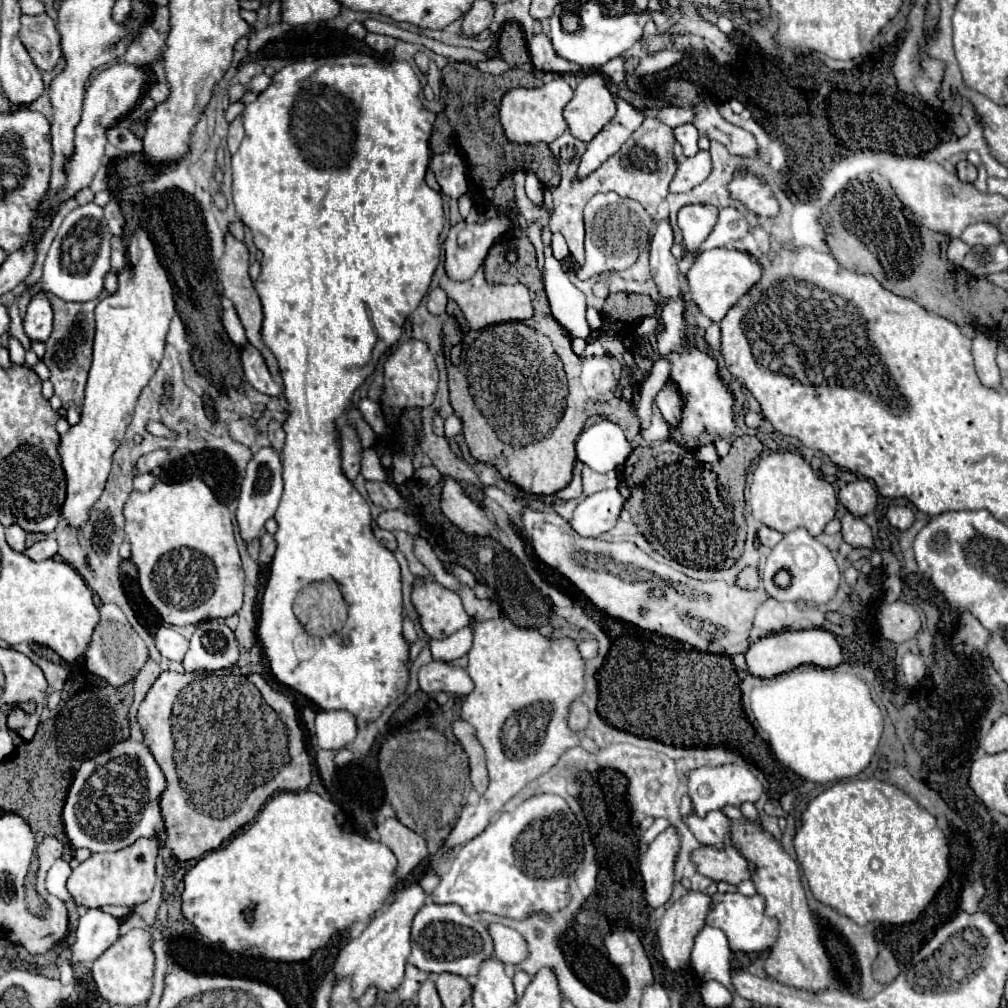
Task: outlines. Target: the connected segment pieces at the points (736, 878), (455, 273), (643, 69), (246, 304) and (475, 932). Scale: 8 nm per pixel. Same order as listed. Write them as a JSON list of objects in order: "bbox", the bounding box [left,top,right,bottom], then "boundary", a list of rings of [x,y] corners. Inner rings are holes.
[{"bbox":[692,846,754,886],"boundary":[[[704,846],[692,854],[692,860],[698,872],[714,882],[728,882],[738,886],[744,880],[750,880],[754,874],[748,868],[748,860],[734,846],[724,850],[714,850]]]},{"bbox":[444,214,512,280],"boundary":[[[506,214],[484,224],[456,224],[450,228],[444,242],[446,274],[454,280],[468,280],[482,266],[490,246],[512,228]]]},{"bbox":[636,50,684,76],"boundary":[[[662,50],[646,60],[640,62],[640,66],[636,68],[636,74],[638,76],[644,76],[644,74],[652,74],[652,72],[658,72],[658,70],[664,70],[672,64],[676,64],[680,58],[684,56],[684,52],[670,52],[670,50]]]},{"bbox":[217,232,280,378],"boundary":[[[228,232],[228,234],[226,234],[226,250],[224,250],[224,256],[220,258],[217,266],[220,266],[224,294],[234,302],[234,306],[236,306],[236,310],[238,310],[238,316],[240,316],[240,320],[242,320],[242,326],[244,326],[244,330],[246,330],[248,342],[250,342],[254,348],[258,348],[258,350],[262,352],[264,360],[266,360],[266,364],[268,364],[270,374],[272,374],[274,378],[278,378],[278,374],[280,374],[278,362],[276,362],[276,358],[272,356],[272,352],[268,350],[268,346],[266,346],[264,340],[262,340],[262,320],[264,320],[264,312],[262,312],[260,298],[258,298],[256,290],[254,290],[254,284],[252,284],[252,280],[250,280],[250,276],[248,276],[248,248],[246,248],[246,244],[244,244],[244,242],[238,242],[238,240]]]},{"bbox":[408,902,494,978],"boundary":[[[428,902],[414,918],[412,924],[412,954],[408,962],[424,972],[452,972],[466,978],[478,974],[478,968],[484,960],[492,958],[494,940],[488,934],[488,928],[464,914],[456,904],[434,904]]]}]

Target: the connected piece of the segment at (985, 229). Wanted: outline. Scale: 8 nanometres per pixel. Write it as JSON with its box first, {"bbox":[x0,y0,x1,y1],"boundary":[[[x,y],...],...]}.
{"bbox":[960,222,1004,246],"boundary":[[[988,222],[970,224],[970,226],[962,232],[960,238],[962,238],[966,244],[970,244],[970,246],[976,246],[976,244],[996,246],[996,244],[1002,244],[1002,242],[1004,242],[1000,230],[998,230],[994,224],[988,224]]]}

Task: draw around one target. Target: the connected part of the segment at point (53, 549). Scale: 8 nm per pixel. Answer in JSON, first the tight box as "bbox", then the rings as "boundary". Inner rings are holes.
{"bbox":[24,540,58,562],"boundary":[[[40,540],[40,542],[36,542],[34,546],[26,548],[24,554],[26,554],[30,560],[40,562],[40,560],[54,558],[56,552],[58,552],[58,544],[56,544],[56,540]]]}

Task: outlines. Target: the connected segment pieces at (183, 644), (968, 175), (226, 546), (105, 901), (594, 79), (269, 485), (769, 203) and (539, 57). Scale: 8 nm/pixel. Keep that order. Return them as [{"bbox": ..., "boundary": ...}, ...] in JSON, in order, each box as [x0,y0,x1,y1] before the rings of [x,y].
[{"bbox":[156,626,188,662],"boundary":[[[162,626],[156,634],[156,648],[160,650],[160,654],[164,658],[170,658],[174,662],[182,662],[186,650],[188,650],[188,640],[182,634],[178,634],[174,628]]]},{"bbox":[958,162,976,184],"boundary":[[[960,162],[960,164],[958,164],[958,178],[960,178],[962,182],[974,184],[974,182],[976,182],[976,168],[974,168],[970,162]]]},{"bbox":[124,478,244,626],"boundary":[[[192,478],[180,484],[166,484],[166,482],[156,482],[154,488],[150,492],[132,492],[124,504],[124,530],[126,530],[126,538],[130,542],[130,550],[132,550],[132,562],[138,566],[138,574],[140,574],[140,586],[142,592],[146,596],[146,600],[160,612],[162,620],[174,626],[186,626],[186,624],[198,624],[202,620],[214,620],[214,618],[228,618],[232,614],[236,614],[242,608],[242,590],[244,590],[244,572],[242,572],[242,562],[240,562],[240,554],[238,554],[238,546],[234,540],[234,530],[232,530],[232,516],[228,512],[228,506],[220,504],[216,500],[216,496],[212,494],[212,490],[200,480],[200,478]]]},{"bbox":[66,840,158,908],"boundary":[[[136,840],[132,846],[122,848],[118,852],[102,852],[92,854],[88,860],[80,862],[78,868],[72,870],[66,886],[72,894],[74,902],[84,908],[104,908],[110,904],[116,906],[138,906],[140,902],[148,900],[152,894],[152,886],[156,880],[154,874],[154,862],[158,852],[158,840]]]},{"bbox":[564,72,616,142],"boundary":[[[590,72],[582,76],[574,90],[574,98],[564,108],[564,118],[576,138],[590,142],[612,120],[614,112],[616,96],[608,86],[606,76]]]},{"bbox":[236,448,282,546],"boundary":[[[262,448],[252,456],[246,468],[246,478],[242,480],[242,490],[240,490],[238,510],[236,510],[240,536],[246,546],[258,538],[266,520],[274,516],[280,496],[282,496],[282,458],[278,452],[274,452],[274,448]]]},{"bbox":[728,168,780,218],"boundary":[[[738,168],[728,182],[728,192],[732,200],[740,200],[750,212],[764,218],[776,218],[780,214],[780,202],[772,194],[770,184],[764,176]]]},{"bbox":[528,34,582,74],"boundary":[[[534,34],[528,40],[528,52],[530,52],[530,60],[534,64],[536,70],[542,72],[558,72],[558,74],[568,74],[568,72],[578,72],[582,68],[578,68],[578,64],[564,60],[562,56],[558,56],[554,52],[554,46],[550,42],[550,38],[546,34]]]}]

